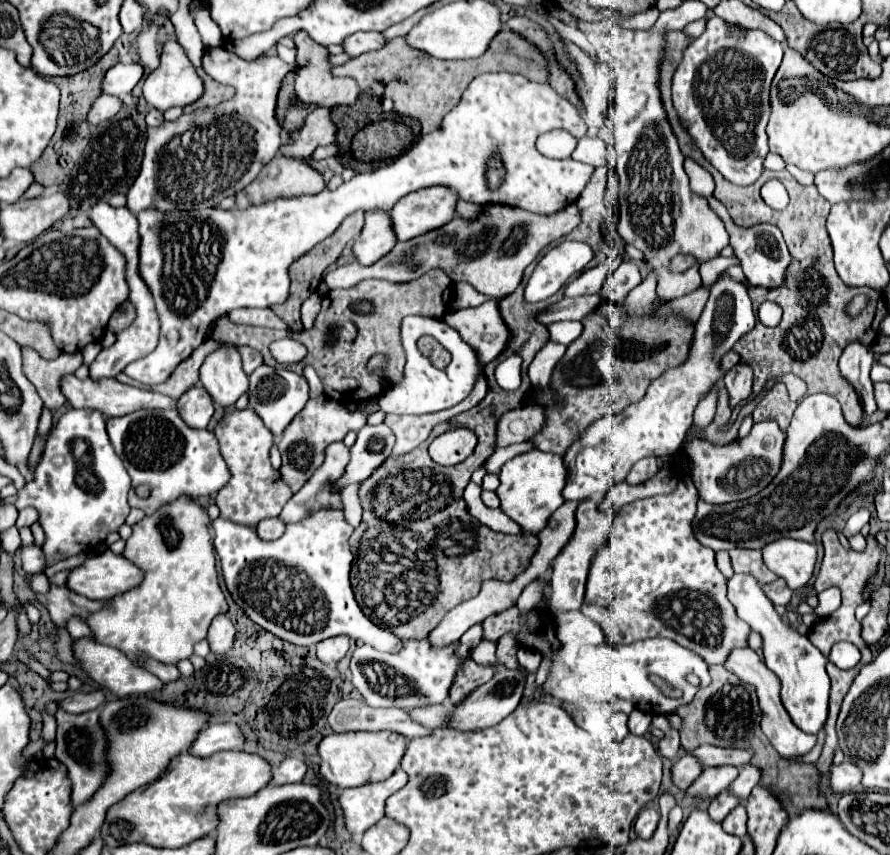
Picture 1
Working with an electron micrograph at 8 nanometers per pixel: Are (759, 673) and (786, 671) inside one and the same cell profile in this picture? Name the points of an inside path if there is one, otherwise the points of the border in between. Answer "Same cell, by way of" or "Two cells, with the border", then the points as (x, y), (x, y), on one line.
Two cells, with the border (764, 659), (765, 665), (773, 673), (776, 673), (780, 679), (781, 701), (787, 713), (791, 716), (792, 722), (801, 731), (817, 736)

